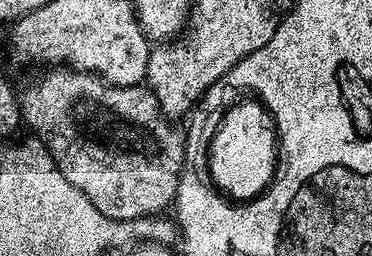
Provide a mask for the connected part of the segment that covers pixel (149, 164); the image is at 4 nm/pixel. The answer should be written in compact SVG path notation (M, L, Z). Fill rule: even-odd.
M62 65L52 71L48 75L42 75L35 83L30 83L26 88L20 91L20 113L34 131L33 134L41 139L42 145L48 149L48 153L52 157L52 161L56 161L56 165L60 169L60 173L64 173L64 177L68 177L68 181L72 181L72 185L76 185L76 189L80 189L80 193L84 193L84 197L88 197L88 201L92 201L92 205L96 205L96 209L100 209L100 213L104 213L104 217L109 219L146 219L154 217L150 215L158 215L162 210L169 208L173 204L176 197L176 189L178 182L182 176L182 169L186 165L186 135L184 131L178 128L177 122L171 121L162 114L160 105L156 101L154 92L149 86L139 85L137 87L117 87L111 83L106 83L99 75L95 75L89 71L75 71L69 66Z

